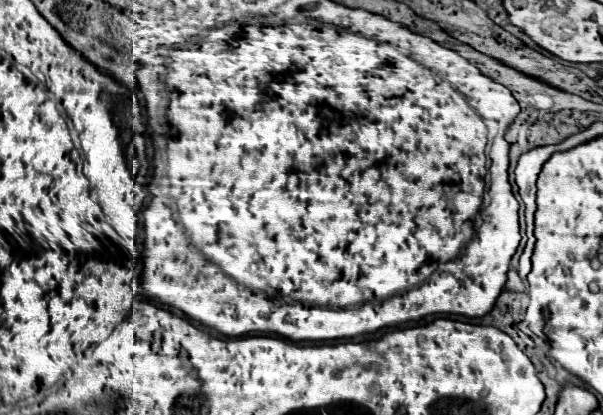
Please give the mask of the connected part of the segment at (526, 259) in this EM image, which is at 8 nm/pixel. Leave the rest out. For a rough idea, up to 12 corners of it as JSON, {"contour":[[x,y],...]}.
{"contour":[[528,228],[528,244],[520,256],[520,278],[526,282],[530,272],[530,256],[534,250],[534,236]]}

